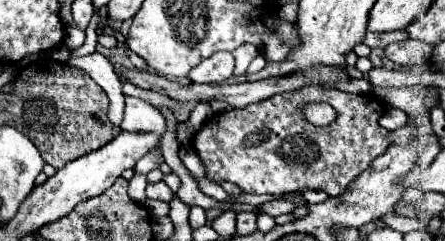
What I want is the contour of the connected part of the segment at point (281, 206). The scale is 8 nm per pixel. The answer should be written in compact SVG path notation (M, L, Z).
M269 201L269 203L263 203L259 205L259 213L267 213L271 217L277 217L277 215L283 215L283 213L293 213L293 203L289 201Z

